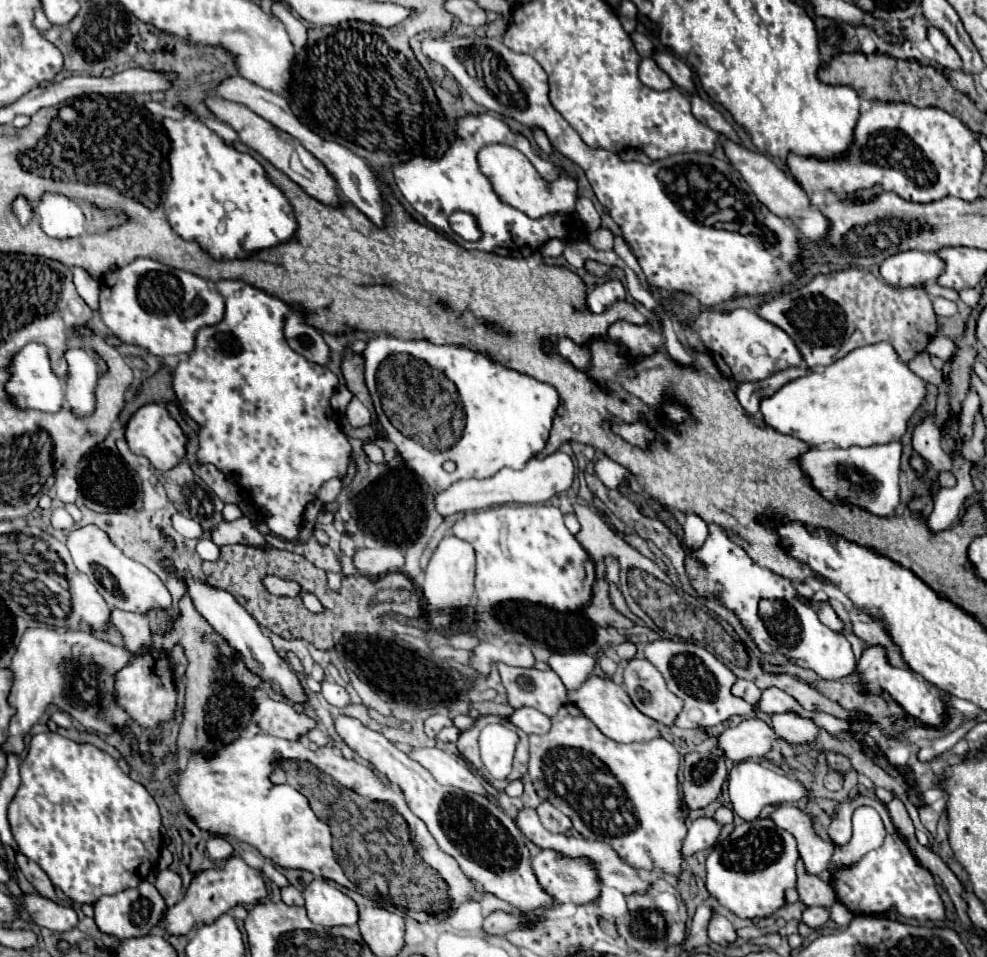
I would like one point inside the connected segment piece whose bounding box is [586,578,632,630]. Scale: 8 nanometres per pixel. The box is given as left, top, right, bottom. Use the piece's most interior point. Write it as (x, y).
(599, 610)

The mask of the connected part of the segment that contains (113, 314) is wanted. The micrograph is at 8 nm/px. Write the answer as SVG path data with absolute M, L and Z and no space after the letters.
M136 258L134 262L114 270L100 284L100 308L98 308L104 324L126 344L140 346L156 356L186 356L194 348L194 336L202 326L218 324L224 316L224 298L208 284L208 280L164 266L150 258Z

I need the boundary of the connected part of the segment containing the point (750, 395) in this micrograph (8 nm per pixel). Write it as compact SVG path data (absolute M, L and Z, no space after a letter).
M796 366L796 368L786 368L786 370L780 370L776 374L772 374L770 378L766 380L758 380L758 382L748 382L748 384L738 384L736 388L736 398L738 402L742 404L742 408L748 412L748 414L758 414L760 412L760 400L766 398L766 396L772 396L774 392L778 392L784 384L800 378L800 376L806 376L808 374L808 368L804 366Z

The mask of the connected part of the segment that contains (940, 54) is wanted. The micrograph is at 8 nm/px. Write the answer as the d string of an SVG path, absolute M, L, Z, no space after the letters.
M930 26L928 30L928 40L934 46L934 60L948 68L948 70L960 70L960 56L958 52L948 44L948 40L944 40L944 36L940 36L940 32L936 32L936 28Z

